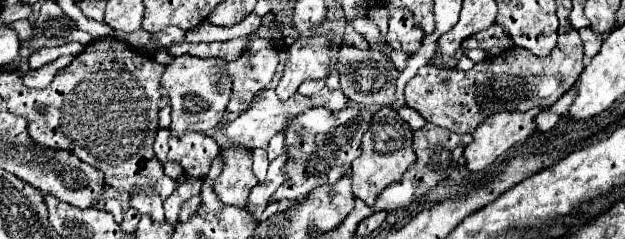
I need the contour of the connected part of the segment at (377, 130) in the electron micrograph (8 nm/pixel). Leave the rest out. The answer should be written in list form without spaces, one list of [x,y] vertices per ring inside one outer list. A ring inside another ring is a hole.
[[[381,108],[373,114],[371,126],[363,136],[361,144],[361,156],[353,162],[353,194],[361,198],[365,204],[373,206],[377,196],[405,174],[405,170],[415,162],[415,152],[411,148],[413,142],[413,132],[409,124],[397,114],[393,108]]]

